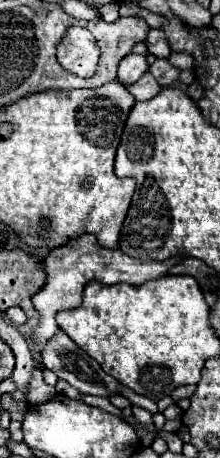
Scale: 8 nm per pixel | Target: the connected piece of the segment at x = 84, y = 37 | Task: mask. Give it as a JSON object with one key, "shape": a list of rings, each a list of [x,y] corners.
{"shape":[[[70,28],[56,46],[58,62],[72,74],[92,76],[100,58],[98,44],[86,28]]]}

